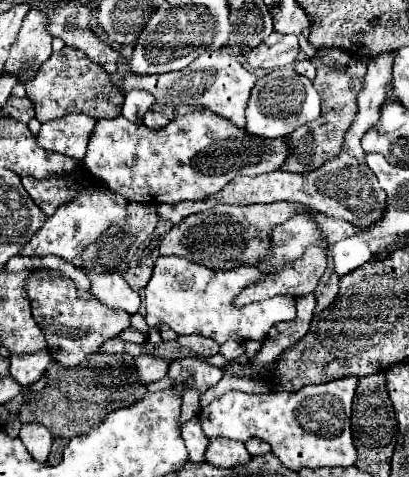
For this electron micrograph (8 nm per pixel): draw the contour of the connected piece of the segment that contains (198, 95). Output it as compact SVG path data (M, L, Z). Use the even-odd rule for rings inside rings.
M217 50L217 52L203 52L189 68L179 72L169 72L161 76L137 76L129 74L125 76L123 84L119 86L121 92L129 92L131 88L145 88L155 96L155 102L161 106L197 106L197 108L211 108L219 116L229 118L239 128L245 128L245 104L249 102L249 92L253 84L257 82L257 76L251 74L241 66L235 56Z

